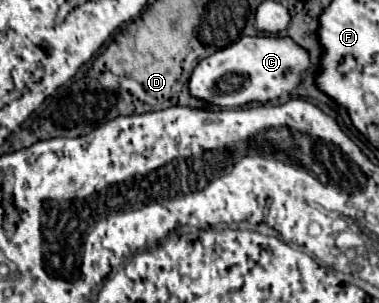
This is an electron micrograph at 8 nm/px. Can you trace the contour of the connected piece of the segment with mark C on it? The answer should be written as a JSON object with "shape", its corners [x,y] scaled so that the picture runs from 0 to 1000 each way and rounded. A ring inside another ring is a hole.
{"shape":[[[673,116],[636,122],[625,142],[541,188],[509,234],[499,300],[551,347],[636,353],[668,327],[736,327],[794,281],[805,234],[821,221],[815,168],[768,122]]]}

